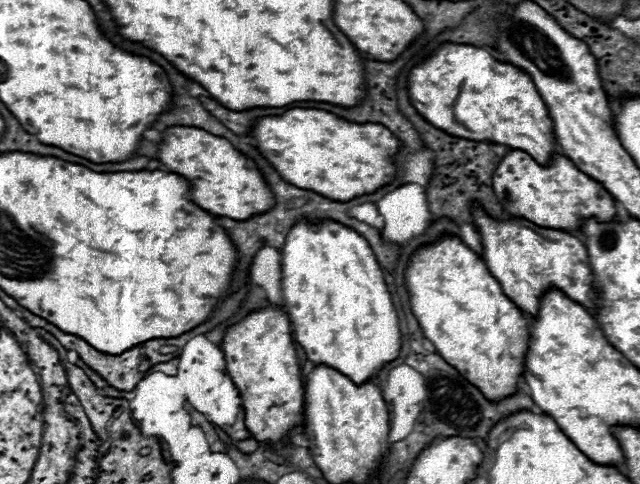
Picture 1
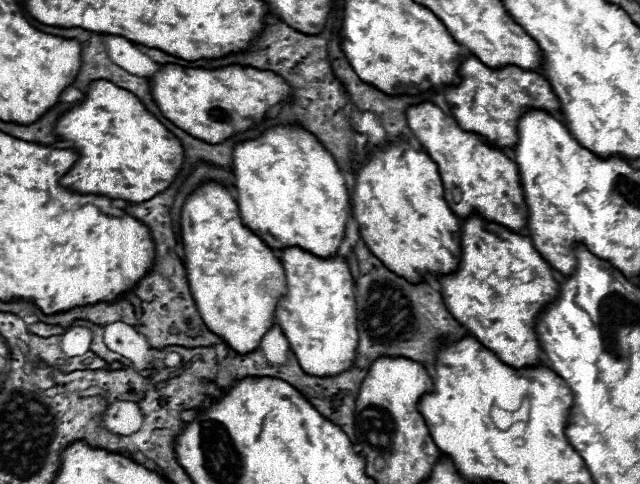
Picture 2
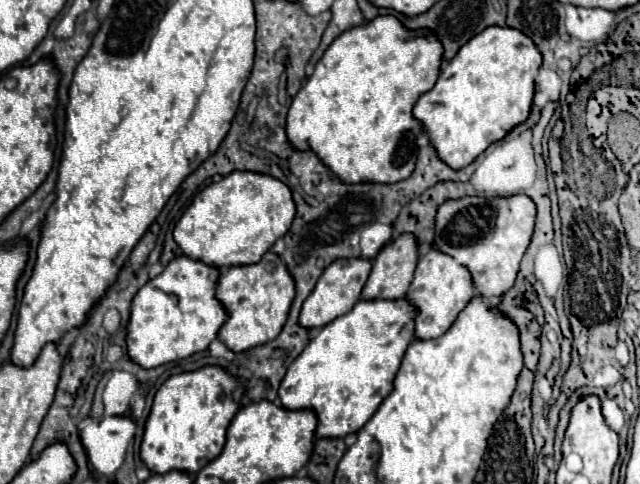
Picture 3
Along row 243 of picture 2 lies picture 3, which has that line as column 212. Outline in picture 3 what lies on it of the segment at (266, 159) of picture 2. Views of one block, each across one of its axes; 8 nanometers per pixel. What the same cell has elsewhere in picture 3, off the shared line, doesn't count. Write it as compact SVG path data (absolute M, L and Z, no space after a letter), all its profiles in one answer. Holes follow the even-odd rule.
M180 254L160 276L148 280L132 300L126 336L130 358L142 368L154 368L206 350L228 320L226 308L216 298L218 278L220 272L216 266Z

